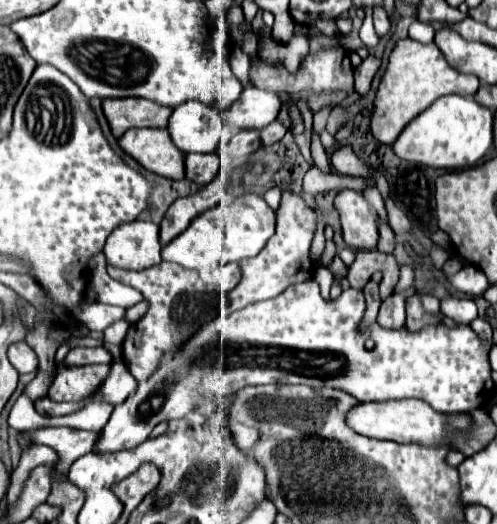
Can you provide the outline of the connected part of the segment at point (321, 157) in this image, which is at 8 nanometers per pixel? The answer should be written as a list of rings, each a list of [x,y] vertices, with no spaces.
[[[311,131],[311,154],[317,167],[325,173],[331,172],[328,155],[323,148],[319,136]]]

